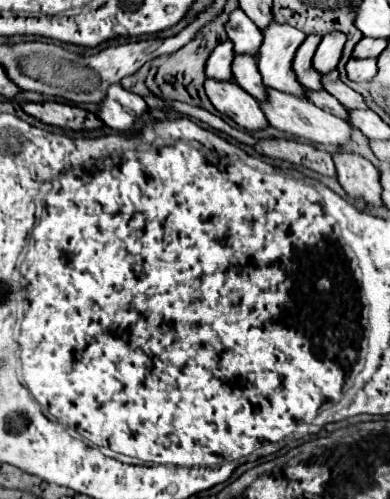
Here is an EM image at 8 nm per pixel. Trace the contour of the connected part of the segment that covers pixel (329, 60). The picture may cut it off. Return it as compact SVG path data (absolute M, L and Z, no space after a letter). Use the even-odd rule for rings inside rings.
M332 31L332 33L324 35L316 53L314 53L314 59L312 59L314 69L318 73L328 73L328 71L336 69L344 43L346 43L346 37L340 31Z

